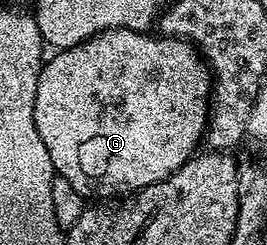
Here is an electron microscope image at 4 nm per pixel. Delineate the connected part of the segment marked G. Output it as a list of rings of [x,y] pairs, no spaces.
[[[127,27],[108,29],[101,31],[99,35],[93,35],[91,39],[85,39],[75,47],[55,50],[54,56],[50,60],[47,58],[41,64],[34,111],[36,130],[40,133],[40,141],[44,141],[44,149],[48,149],[48,157],[52,157],[57,178],[68,181],[68,185],[72,185],[72,189],[76,189],[76,193],[80,193],[87,201],[110,201],[115,197],[125,197],[135,191],[142,191],[148,185],[156,185],[156,181],[164,181],[172,173],[180,170],[199,150],[203,142],[208,122],[208,104],[212,99],[210,68],[194,44],[177,37],[159,37],[157,34],[154,34],[155,36],[150,34],[133,31]]]

